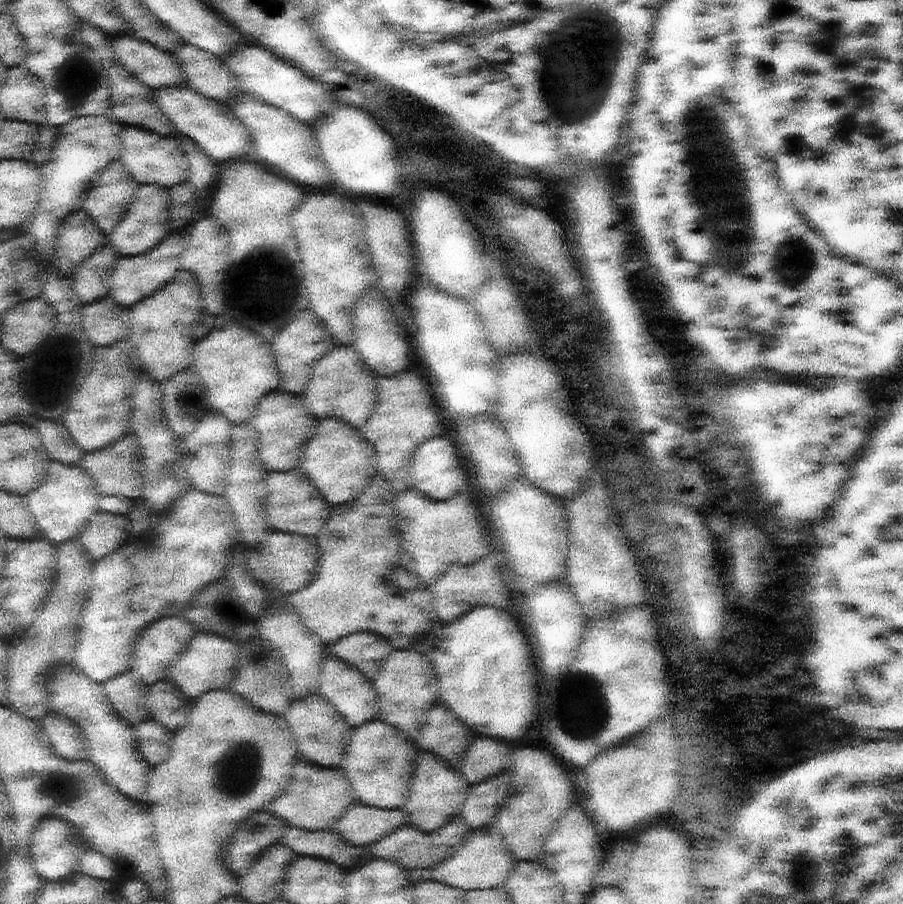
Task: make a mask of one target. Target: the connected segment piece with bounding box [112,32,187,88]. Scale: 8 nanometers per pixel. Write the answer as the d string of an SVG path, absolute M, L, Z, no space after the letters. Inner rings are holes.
M130 32L116 36L116 42L112 40L112 50L116 50L118 62L148 88L187 85L181 64L173 53L159 49Z

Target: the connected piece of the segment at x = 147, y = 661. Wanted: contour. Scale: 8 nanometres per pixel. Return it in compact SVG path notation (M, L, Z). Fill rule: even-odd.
M167 616L152 622L150 626L144 628L139 637L132 667L147 685L169 678L171 669L175 667L195 634L198 634L195 625L185 617Z

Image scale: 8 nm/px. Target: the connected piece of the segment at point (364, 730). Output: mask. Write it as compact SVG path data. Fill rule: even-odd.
M372 720L360 724L358 728L352 726L352 736L346 746L342 762L336 762L328 768L340 766L346 771L356 802L381 809L405 810L410 779L416 765L411 765L410 760L402 756L402 748L398 748L398 744L406 744L406 740L398 740L400 731L399 728L394 728L394 725L386 724L385 721L374 724Z

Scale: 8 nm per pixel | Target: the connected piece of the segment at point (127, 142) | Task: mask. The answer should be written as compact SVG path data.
M126 125L123 133L122 160L126 170L138 183L154 183L172 188L188 181L191 175L188 171L188 160L179 142L174 137L162 136L158 132L148 131L147 128Z

